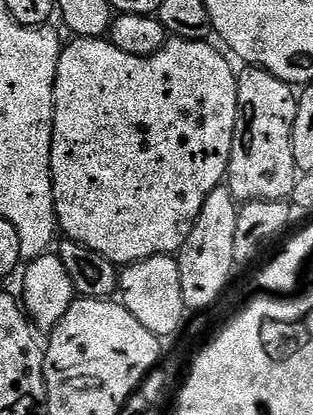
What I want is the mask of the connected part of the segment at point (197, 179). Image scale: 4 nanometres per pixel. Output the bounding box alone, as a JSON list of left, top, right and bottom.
[52,38,240,266]

